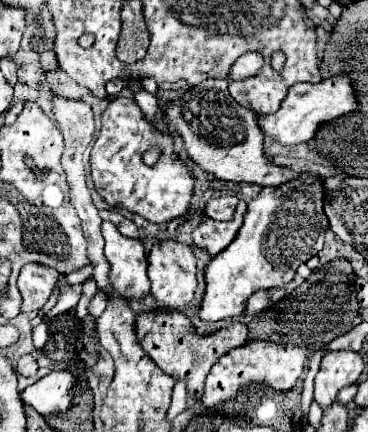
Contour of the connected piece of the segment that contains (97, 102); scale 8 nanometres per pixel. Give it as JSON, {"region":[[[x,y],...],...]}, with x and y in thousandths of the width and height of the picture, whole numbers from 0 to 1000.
{"region":[[[234,213],[228,222],[217,222],[212,231],[223,231],[223,236],[234,236],[234,241],[245,241],[250,245],[250,255],[255,255],[255,264],[261,264],[261,278],[272,278],[272,264],[288,255],[288,245],[293,245],[293,236],[288,231],[272,231],[272,227],[261,227],[261,222],[250,222],[245,213]]]}

